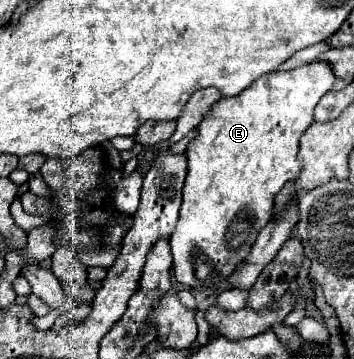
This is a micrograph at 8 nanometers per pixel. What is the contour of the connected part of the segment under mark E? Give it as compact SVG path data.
M308 63L292 71L274 71L258 77L248 89L236 97L224 97L212 105L202 123L198 137L188 145L188 175L184 183L184 199L180 219L170 237L174 277L200 293L218 297L232 289L228 277L240 267L240 261L254 245L258 231L272 217L272 205L282 187L300 175L298 145L302 133L314 121L312 113L316 103L334 85L334 73L326 63Z

